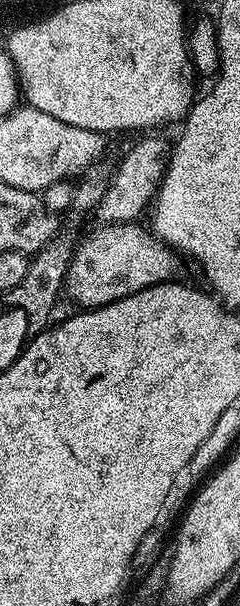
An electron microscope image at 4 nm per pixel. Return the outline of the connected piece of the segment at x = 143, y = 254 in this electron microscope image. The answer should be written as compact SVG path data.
M120 221L117 225L101 223L80 242L76 242L73 258L65 271L63 293L82 310L100 309L112 301L147 289L150 285L169 283L177 273L179 257L141 223Z

